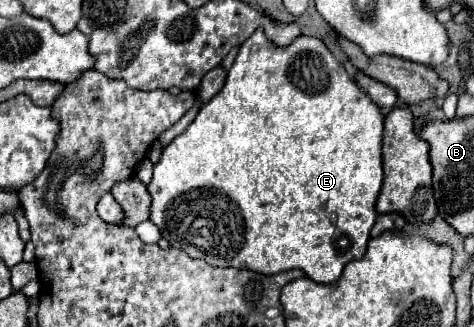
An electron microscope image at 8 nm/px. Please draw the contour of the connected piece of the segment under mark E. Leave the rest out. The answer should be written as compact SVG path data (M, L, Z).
M256 30L250 40L242 44L228 72L224 88L200 108L192 124L162 150L158 164L154 164L154 176L148 184L148 192L152 196L150 220L160 228L162 238L166 238L174 248L180 248L194 258L204 258L212 266L248 268L260 274L278 274L284 270L300 268L310 280L318 284L336 282L344 266L364 254L366 242L370 238L370 228L376 220L374 202L382 186L382 132L384 116L380 108L356 86L356 82L348 76L344 66L340 66L340 62L332 56L322 40L300 36L288 48L280 48L272 44L262 30Z

